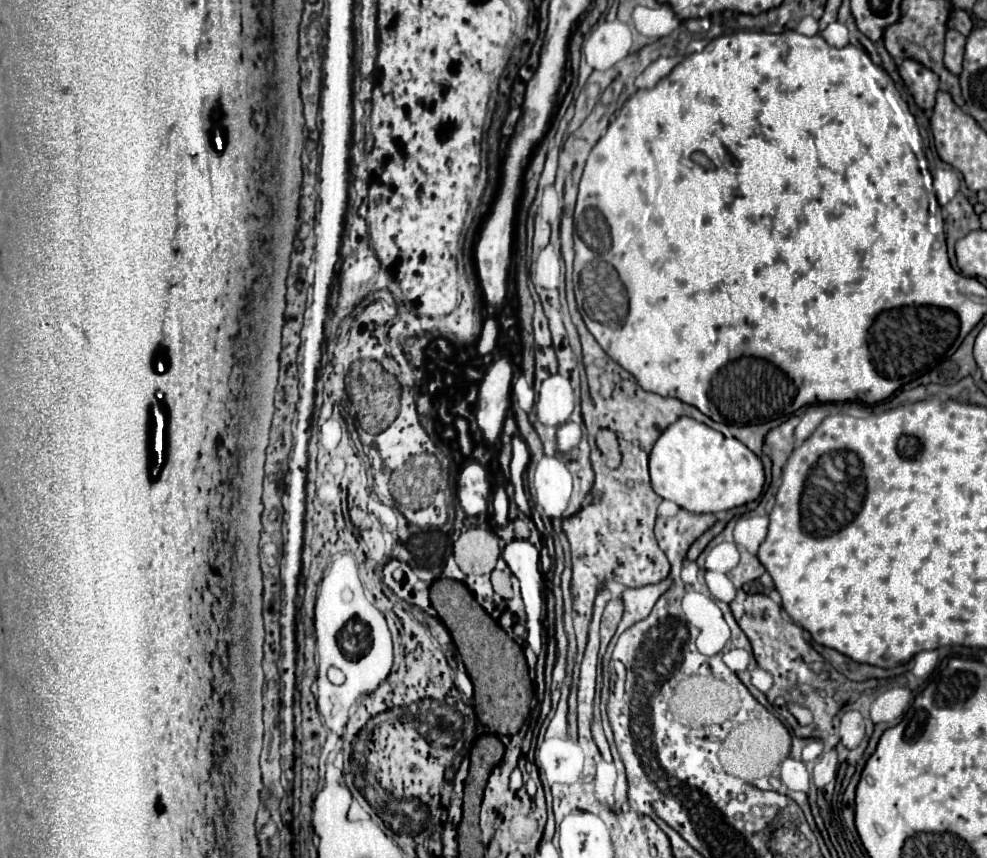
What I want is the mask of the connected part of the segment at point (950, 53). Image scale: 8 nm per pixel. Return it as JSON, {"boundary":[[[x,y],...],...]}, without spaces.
{"boundary":[[[948,29],[946,33],[946,55],[944,55],[944,65],[946,69],[950,69],[952,73],[960,73],[962,69],[962,57],[964,57],[964,43],[966,37],[956,31],[956,29]]]}

